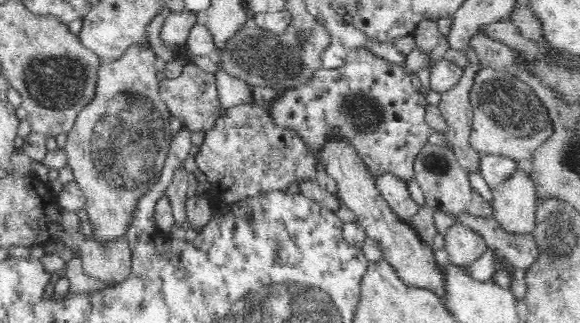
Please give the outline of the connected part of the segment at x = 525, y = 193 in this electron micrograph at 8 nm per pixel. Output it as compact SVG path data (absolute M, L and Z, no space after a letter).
M523 168L514 172L512 178L492 190L493 219L510 236L524 236L532 228L532 203L537 190L534 182L528 180Z

